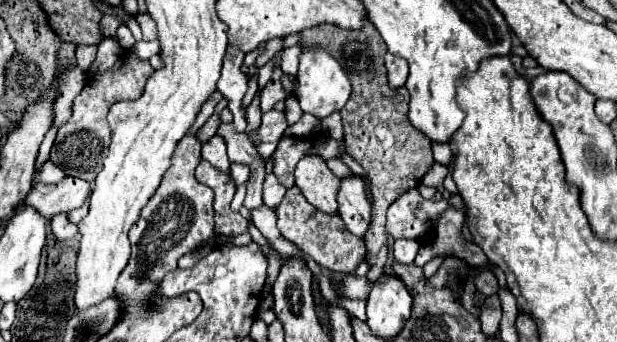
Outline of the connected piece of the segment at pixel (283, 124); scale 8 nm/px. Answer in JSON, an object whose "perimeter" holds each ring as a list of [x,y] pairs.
{"perimeter":[[[271,109],[269,113],[263,113],[263,119],[261,119],[261,125],[257,131],[249,133],[247,137],[251,135],[257,135],[261,141],[271,141],[271,143],[277,143],[279,141],[279,135],[283,135],[287,129],[287,119],[285,119],[285,113],[277,111],[277,109]]]}

